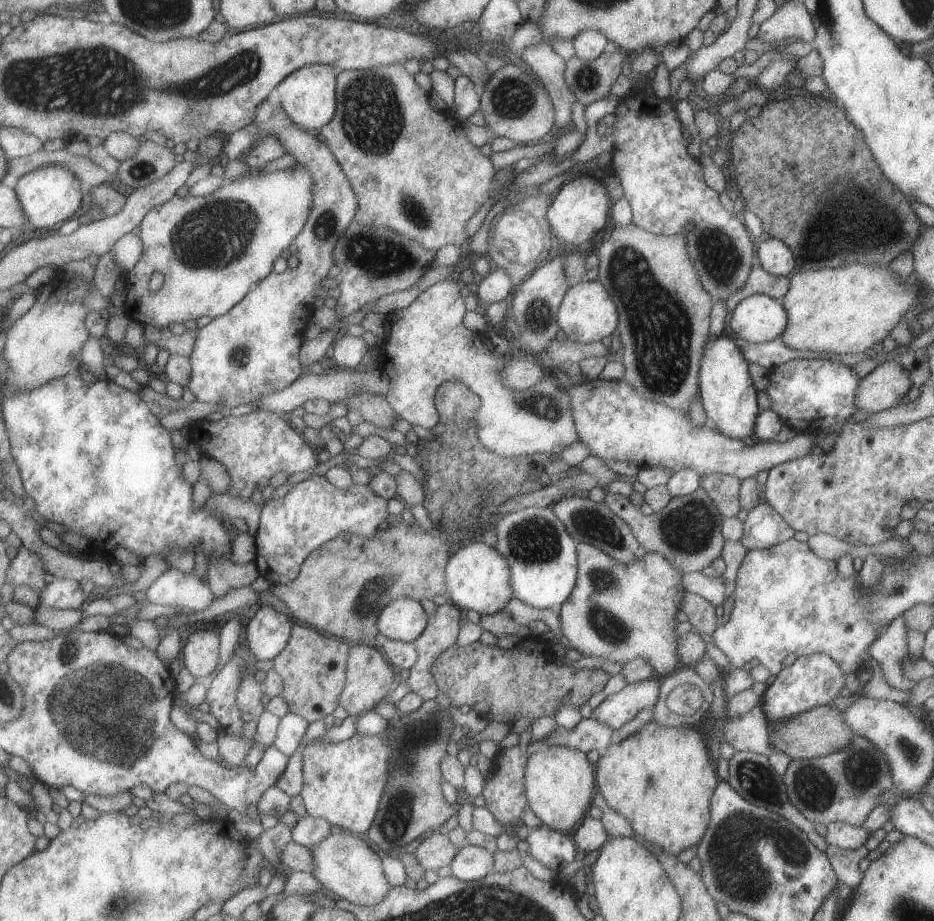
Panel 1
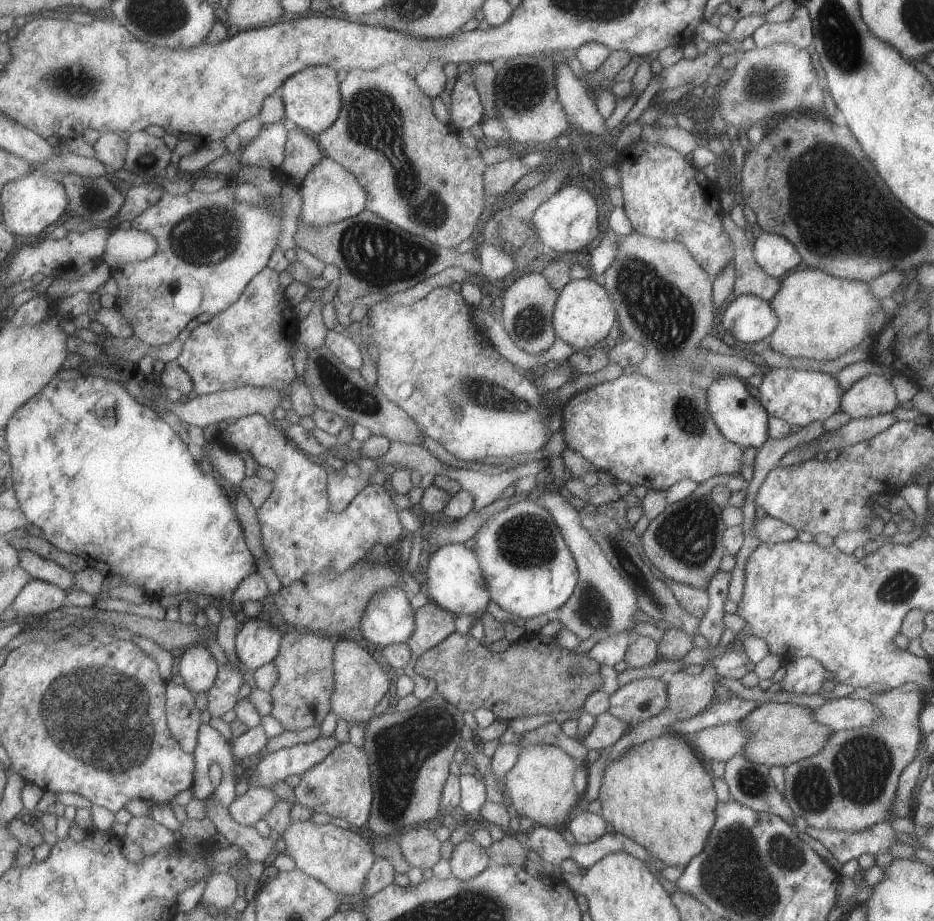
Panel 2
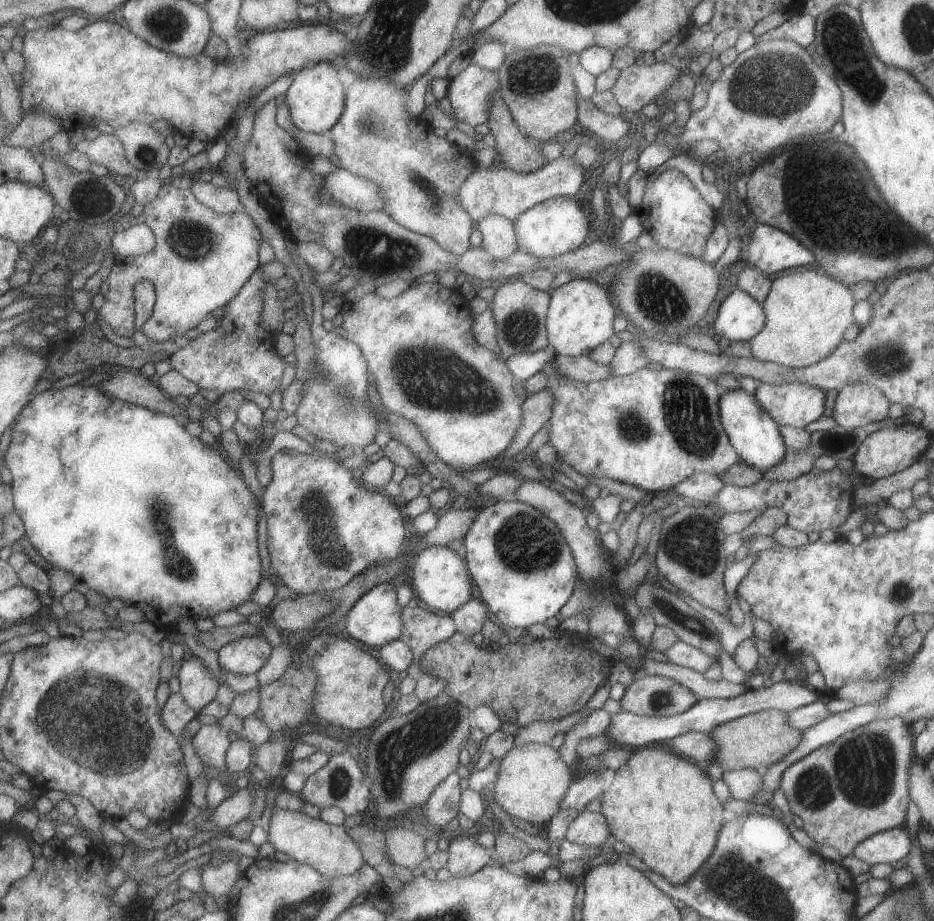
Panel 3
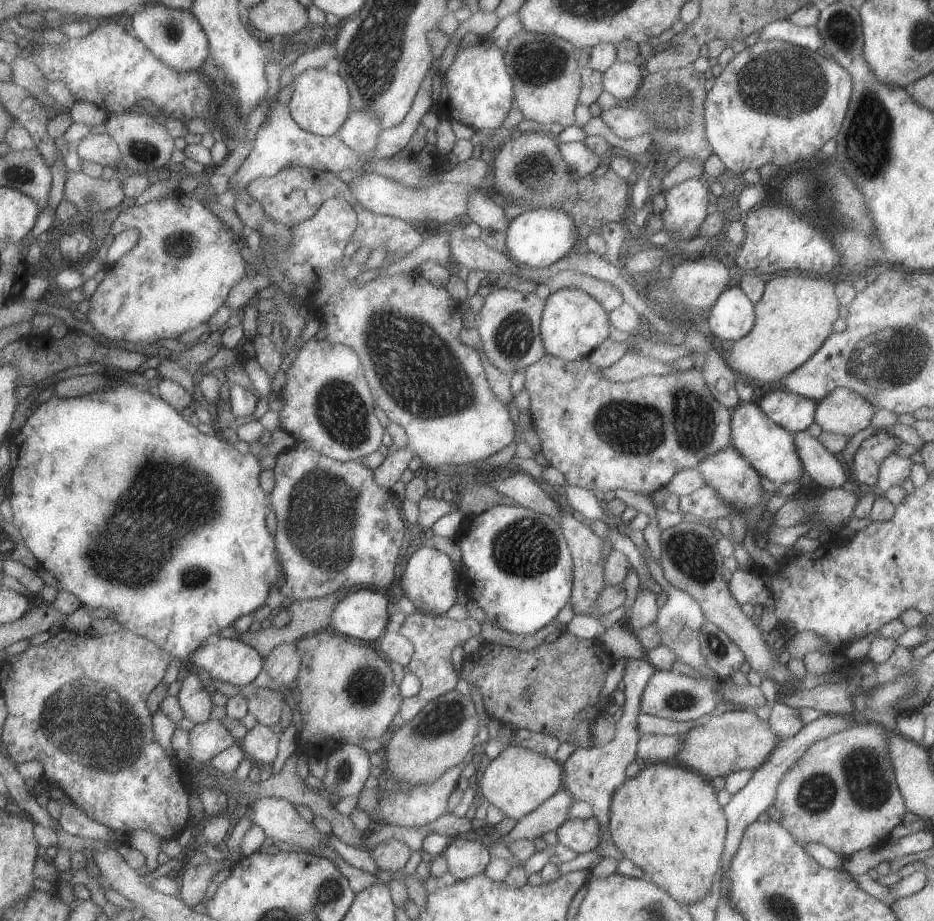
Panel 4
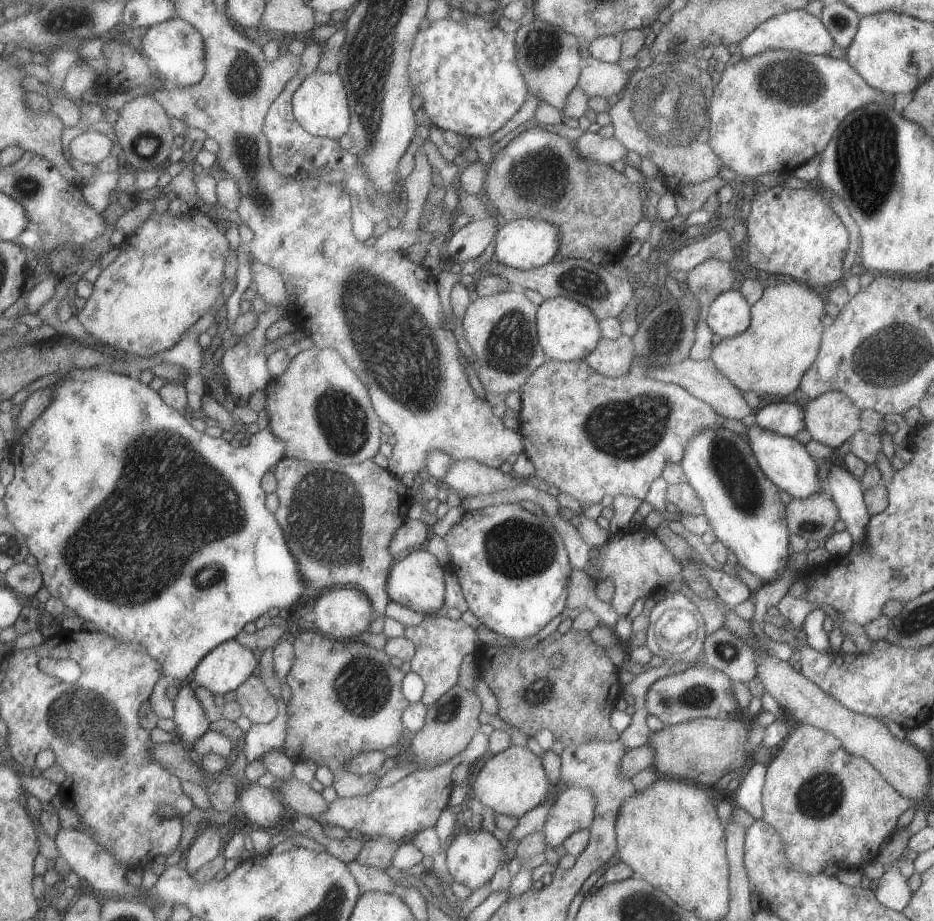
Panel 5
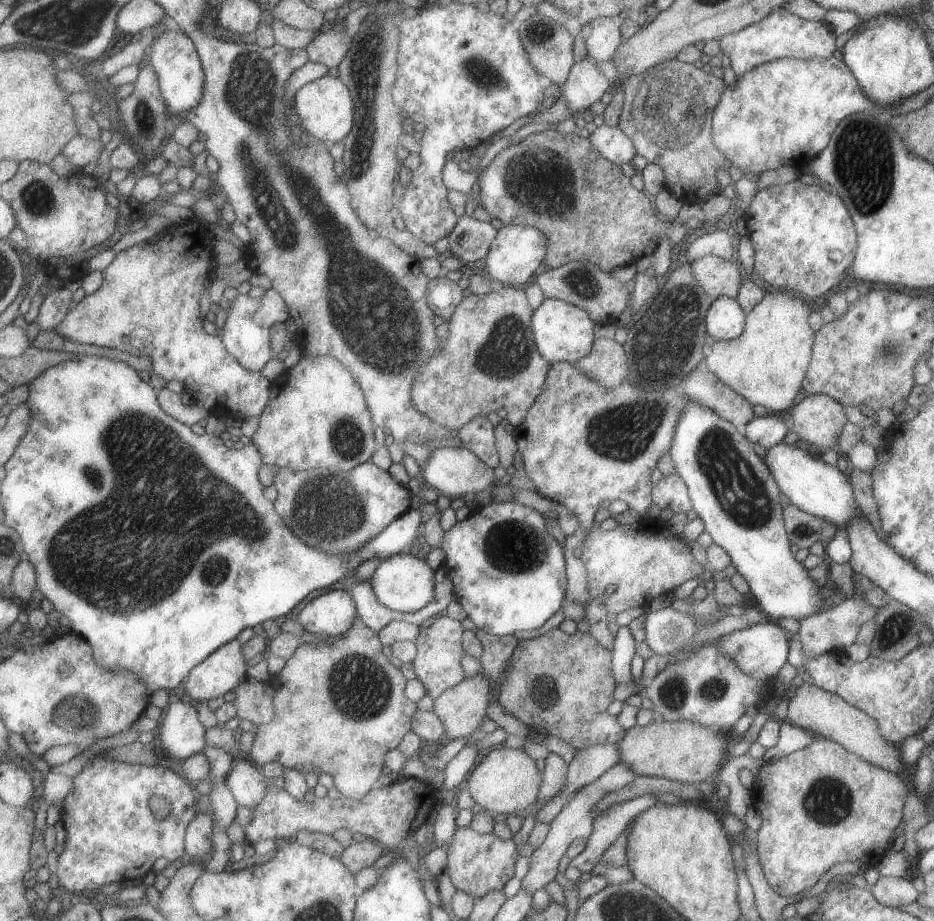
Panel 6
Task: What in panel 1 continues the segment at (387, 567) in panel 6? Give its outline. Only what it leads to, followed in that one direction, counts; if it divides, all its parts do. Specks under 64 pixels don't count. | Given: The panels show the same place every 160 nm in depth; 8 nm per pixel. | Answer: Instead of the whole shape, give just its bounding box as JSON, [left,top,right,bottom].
[446,541,514,615]

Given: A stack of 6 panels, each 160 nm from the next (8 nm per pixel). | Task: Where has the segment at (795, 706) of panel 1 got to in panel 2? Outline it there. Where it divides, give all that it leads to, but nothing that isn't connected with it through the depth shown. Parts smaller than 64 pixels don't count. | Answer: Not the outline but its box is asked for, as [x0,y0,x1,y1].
[780,657,825,695]

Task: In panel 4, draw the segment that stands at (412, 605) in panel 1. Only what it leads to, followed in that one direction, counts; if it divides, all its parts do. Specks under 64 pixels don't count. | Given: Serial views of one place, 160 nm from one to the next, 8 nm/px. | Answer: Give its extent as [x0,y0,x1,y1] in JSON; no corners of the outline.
[331,588,389,642]

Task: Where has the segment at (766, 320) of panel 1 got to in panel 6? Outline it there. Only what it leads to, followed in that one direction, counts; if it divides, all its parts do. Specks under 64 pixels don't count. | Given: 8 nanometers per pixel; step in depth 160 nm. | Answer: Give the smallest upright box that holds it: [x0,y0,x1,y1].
[706,297,744,340]

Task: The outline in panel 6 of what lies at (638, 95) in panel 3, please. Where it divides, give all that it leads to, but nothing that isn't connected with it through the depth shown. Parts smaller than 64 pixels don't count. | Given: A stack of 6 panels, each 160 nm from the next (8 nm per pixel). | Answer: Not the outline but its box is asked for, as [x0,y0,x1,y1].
[561,57,615,115]

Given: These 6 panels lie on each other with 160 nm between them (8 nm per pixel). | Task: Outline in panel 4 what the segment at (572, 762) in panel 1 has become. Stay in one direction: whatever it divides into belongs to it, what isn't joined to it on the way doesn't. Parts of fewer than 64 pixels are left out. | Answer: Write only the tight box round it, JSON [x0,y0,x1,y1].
[480,745,564,821]

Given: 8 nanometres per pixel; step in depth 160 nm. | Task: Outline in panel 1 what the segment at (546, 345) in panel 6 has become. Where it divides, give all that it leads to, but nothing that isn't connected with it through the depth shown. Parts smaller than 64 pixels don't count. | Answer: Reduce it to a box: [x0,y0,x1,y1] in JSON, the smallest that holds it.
[557,280,618,344]

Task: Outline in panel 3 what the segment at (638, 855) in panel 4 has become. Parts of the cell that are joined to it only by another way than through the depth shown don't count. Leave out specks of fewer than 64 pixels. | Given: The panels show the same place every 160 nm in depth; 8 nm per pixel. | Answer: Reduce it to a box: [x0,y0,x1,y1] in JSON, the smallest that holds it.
[598,743,723,884]

